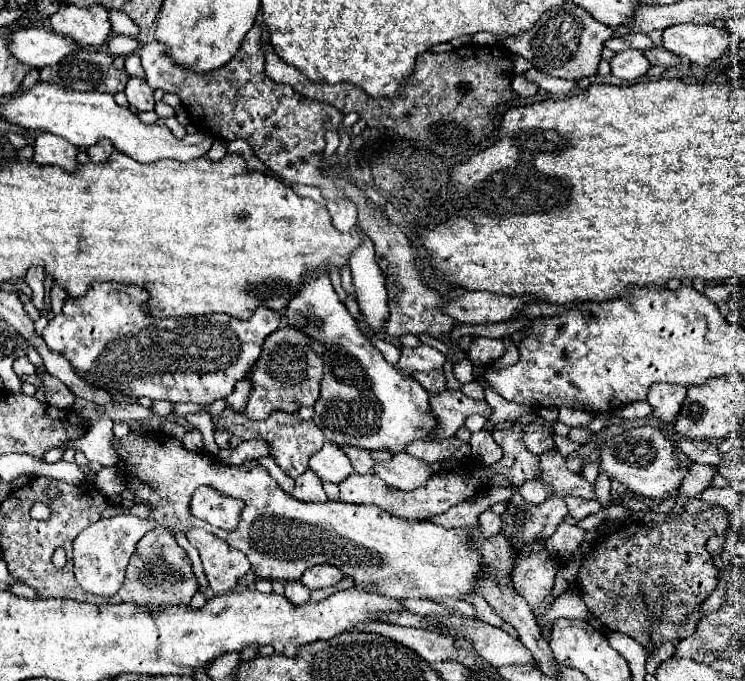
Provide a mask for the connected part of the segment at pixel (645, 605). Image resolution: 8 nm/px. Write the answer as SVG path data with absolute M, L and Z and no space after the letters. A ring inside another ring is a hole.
M710 507L706 511L700 511L700 513L680 513L676 515L672 521L666 521L666 523L660 523L660 525L652 525L652 527L646 527L646 525L630 523L622 525L620 529L616 529L612 535L608 535L604 541L598 541L596 547L592 549L592 553L588 557L582 559L582 569L578 573L578 583L580 587L584 585L584 603L588 605L588 609L602 621L602 625L606 625L610 631L620 631L620 633L626 633L630 637L634 637L640 645L650 645L650 617L652 615L666 615L670 621L674 623L682 623L684 619L684 613L690 613L690 609L696 607L696 603L702 603L714 589L716 589L716 583L718 583L718 571L714 567L714 558L708 551L706 551L706 541L708 541L712 536L724 536L729 529L728 515L724 511L724 507Z

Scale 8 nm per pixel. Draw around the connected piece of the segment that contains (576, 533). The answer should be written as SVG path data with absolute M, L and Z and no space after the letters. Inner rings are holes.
M560 523L558 529L554 531L554 535L550 535L546 539L546 549L550 553L568 557L576 551L576 547L584 541L586 529L578 527L578 525L568 525L568 523Z

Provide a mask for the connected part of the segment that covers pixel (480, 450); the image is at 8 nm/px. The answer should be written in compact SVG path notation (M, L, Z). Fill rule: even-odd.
M484 429L472 435L470 447L472 447L472 455L482 459L484 463L496 463L502 457L502 449L494 443L492 435L488 431L484 431Z

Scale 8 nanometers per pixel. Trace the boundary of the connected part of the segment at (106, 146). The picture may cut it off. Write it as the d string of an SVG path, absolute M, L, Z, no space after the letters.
M102 141L102 143L96 143L96 145L88 147L88 155L94 163L104 163L106 159L110 159L112 153L114 153L114 147L108 141Z

